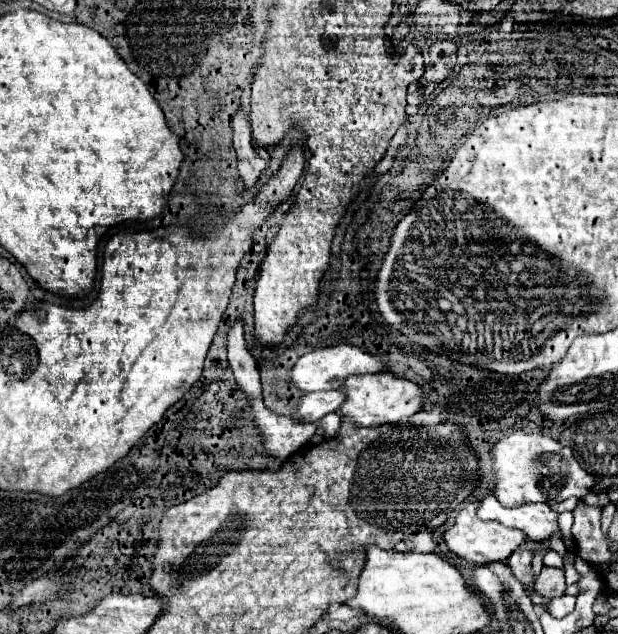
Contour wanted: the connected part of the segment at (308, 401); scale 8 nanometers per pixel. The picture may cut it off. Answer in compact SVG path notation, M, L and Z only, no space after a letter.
M327 390L327 392L309 392L299 398L295 404L295 420L297 422L317 422L325 414L335 412L339 404L345 400L341 390Z

